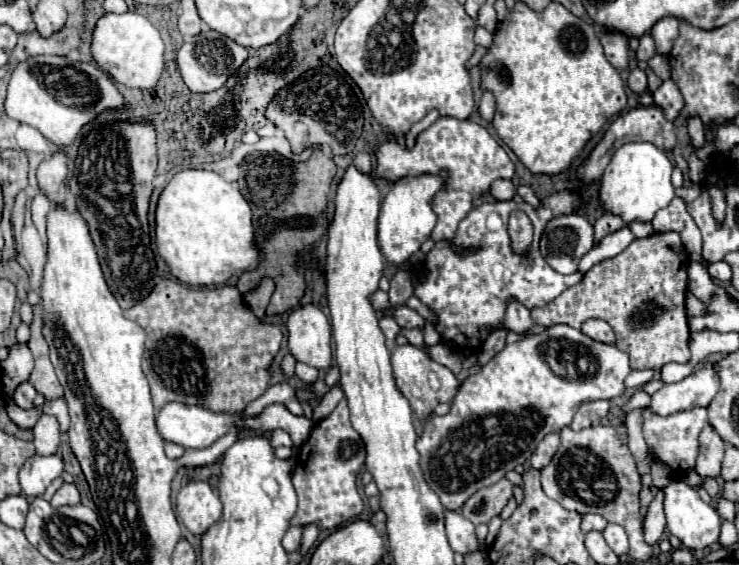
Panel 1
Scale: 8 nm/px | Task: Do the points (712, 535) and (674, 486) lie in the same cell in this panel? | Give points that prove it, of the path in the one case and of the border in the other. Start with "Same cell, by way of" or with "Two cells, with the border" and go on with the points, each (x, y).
Same cell, by way of (716, 529), (671, 505)

